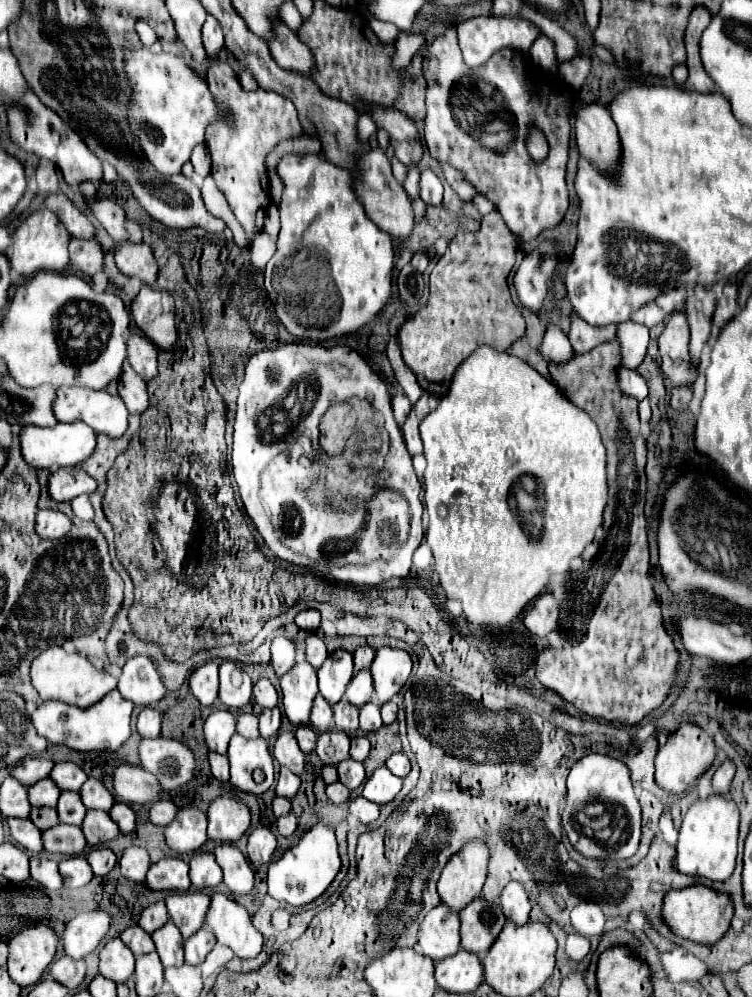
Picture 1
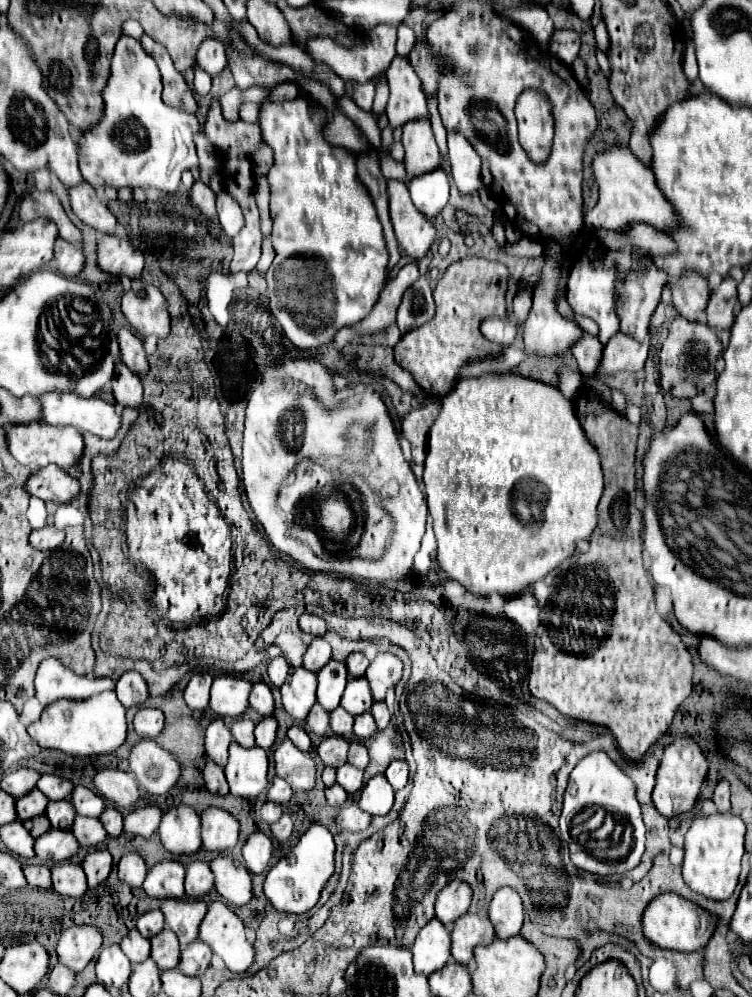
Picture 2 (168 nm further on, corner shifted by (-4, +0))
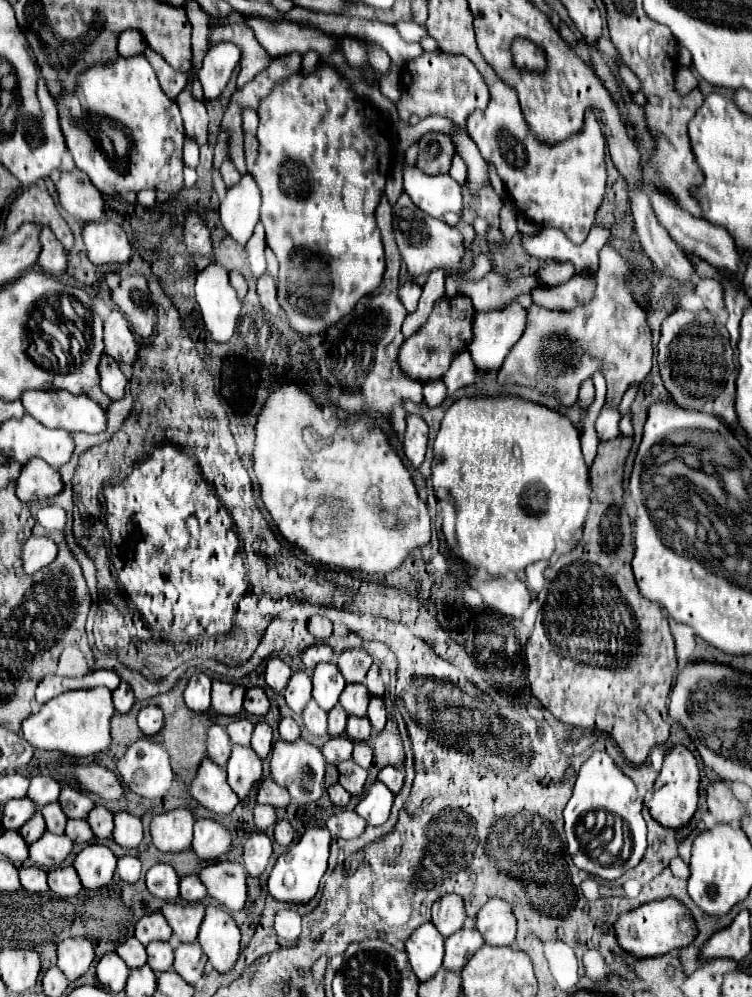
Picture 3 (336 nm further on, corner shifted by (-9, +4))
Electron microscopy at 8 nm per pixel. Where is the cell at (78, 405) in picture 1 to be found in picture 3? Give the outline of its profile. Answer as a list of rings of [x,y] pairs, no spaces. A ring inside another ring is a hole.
[[[26,390],[26,394],[22,394],[20,400],[26,414],[36,418],[46,428],[62,428],[66,432],[86,432],[86,434],[100,434],[106,430],[106,412],[86,394],[74,396],[66,390]]]

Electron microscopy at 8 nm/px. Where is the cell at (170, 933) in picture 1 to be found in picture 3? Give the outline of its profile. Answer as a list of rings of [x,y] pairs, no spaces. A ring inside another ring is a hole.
[[[152,942],[146,946],[148,952],[148,966],[160,974],[172,968],[172,960],[174,960],[174,950],[170,946],[170,942]]]

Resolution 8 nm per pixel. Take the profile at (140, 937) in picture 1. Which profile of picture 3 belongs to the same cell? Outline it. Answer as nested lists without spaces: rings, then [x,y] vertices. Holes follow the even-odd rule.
[[[134,936],[128,938],[124,944],[120,944],[116,952],[118,952],[118,956],[122,956],[122,960],[126,962],[128,968],[138,968],[138,966],[146,964],[146,950]]]

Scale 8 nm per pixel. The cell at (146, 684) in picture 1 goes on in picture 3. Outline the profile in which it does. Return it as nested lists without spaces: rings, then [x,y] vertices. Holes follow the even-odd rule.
[[[122,682],[114,692],[112,692],[112,702],[114,702],[114,710],[120,714],[126,714],[132,704],[134,704],[134,694],[130,690],[130,686],[126,682]]]

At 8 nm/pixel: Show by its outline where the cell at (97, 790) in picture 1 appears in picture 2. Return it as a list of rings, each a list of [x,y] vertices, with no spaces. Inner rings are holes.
[[[75,786],[73,794],[71,794],[71,804],[75,806],[77,814],[81,816],[93,816],[93,818],[99,818],[103,814],[103,810],[107,808],[105,800],[95,794],[93,790],[89,790],[87,786]]]

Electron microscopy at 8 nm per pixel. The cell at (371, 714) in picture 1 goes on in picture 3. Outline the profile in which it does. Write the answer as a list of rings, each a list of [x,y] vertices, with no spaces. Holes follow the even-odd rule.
[[[348,716],[348,724],[346,724],[346,736],[352,740],[352,742],[362,742],[362,740],[368,740],[372,736],[372,726],[370,726],[370,720],[364,716],[364,718],[358,718],[358,716]]]

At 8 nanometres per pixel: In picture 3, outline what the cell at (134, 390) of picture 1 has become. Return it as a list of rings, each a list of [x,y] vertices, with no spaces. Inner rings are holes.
[[[102,354],[100,364],[98,364],[98,374],[100,374],[100,388],[106,396],[112,400],[120,400],[124,396],[124,388],[128,384],[128,378],[120,370],[120,366],[114,362],[114,358]]]

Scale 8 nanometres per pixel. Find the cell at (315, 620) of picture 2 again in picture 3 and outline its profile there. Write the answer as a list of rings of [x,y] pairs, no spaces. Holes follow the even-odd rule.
[[[322,616],[310,618],[308,628],[310,628],[310,632],[312,632],[318,640],[320,640],[320,638],[328,638],[328,636],[332,634],[332,624],[328,622],[328,618],[322,618]]]

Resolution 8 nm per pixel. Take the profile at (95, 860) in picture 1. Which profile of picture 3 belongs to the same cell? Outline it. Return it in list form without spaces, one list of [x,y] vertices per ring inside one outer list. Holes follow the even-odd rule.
[[[90,844],[78,852],[72,866],[78,872],[82,886],[94,890],[106,886],[112,880],[116,870],[116,856],[102,844]]]

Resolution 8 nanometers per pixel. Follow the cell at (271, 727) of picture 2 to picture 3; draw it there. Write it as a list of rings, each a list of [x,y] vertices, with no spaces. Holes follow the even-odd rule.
[[[258,722],[252,734],[252,750],[264,760],[272,750],[272,728],[266,722]]]

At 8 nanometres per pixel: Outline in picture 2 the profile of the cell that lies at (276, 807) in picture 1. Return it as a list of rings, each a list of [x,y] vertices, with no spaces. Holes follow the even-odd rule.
[[[265,802],[261,808],[261,818],[267,824],[275,824],[281,818],[281,814],[283,814],[283,806],[277,802]]]

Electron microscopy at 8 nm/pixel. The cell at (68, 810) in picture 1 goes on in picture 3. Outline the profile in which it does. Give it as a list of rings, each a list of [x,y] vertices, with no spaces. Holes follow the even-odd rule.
[[[52,802],[42,808],[42,816],[46,822],[46,830],[52,834],[64,834],[66,828],[66,814],[62,812],[58,802]]]

